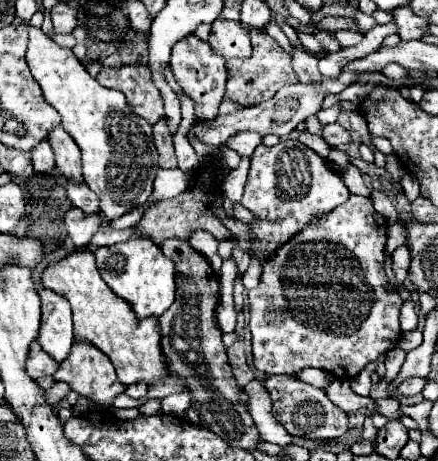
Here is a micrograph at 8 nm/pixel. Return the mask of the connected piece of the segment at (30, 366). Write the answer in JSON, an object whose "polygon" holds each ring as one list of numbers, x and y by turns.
{"polygon":[[31,342,31,354,27,358,25,370,29,378,39,378,39,376,53,376,55,370,59,368,59,364,41,350,39,342]]}

